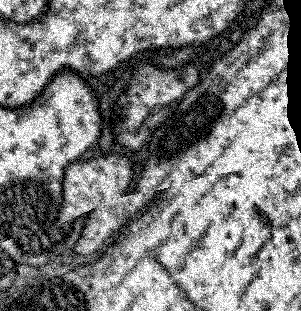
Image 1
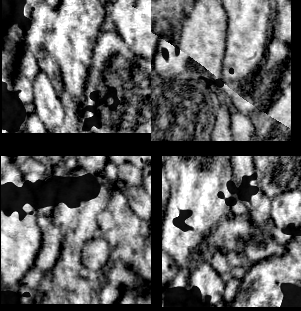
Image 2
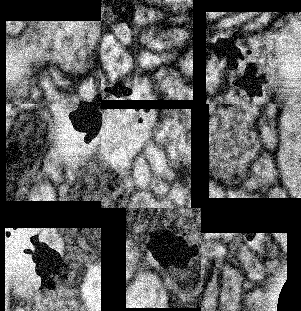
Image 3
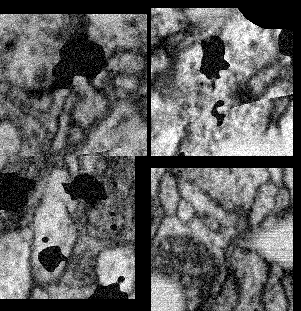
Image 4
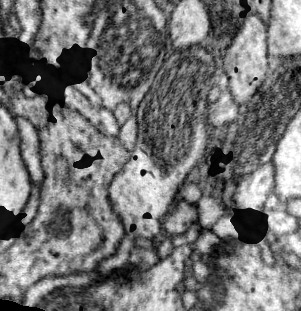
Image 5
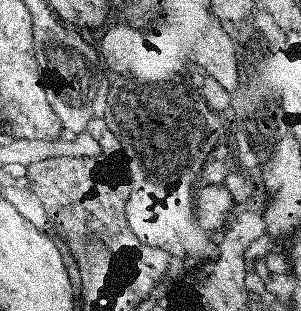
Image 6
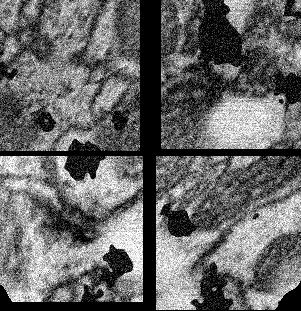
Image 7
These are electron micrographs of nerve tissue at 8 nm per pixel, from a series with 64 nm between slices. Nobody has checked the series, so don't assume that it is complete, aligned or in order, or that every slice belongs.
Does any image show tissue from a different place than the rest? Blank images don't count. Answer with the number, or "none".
1

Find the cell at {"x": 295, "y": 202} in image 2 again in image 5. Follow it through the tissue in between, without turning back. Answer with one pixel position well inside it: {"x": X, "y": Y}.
{"x": 254, "y": 189}

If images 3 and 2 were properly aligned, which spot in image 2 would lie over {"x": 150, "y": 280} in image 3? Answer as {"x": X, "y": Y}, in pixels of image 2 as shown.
{"x": 146, "y": 41}

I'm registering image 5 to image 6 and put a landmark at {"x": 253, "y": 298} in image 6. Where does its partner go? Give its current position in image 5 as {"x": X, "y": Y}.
{"x": 184, "y": 301}

